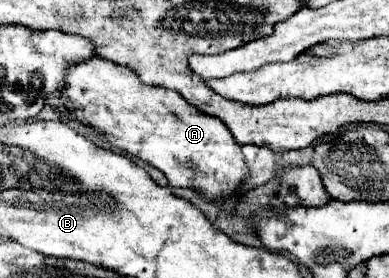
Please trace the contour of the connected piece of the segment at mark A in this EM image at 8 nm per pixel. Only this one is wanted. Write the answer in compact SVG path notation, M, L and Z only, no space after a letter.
M90 56L82 62L68 66L66 76L64 76L64 88L60 90L58 96L60 96L62 104L70 112L74 112L78 122L100 130L102 134L106 134L106 138L110 140L112 146L116 146L116 148L124 150L126 154L136 156L136 158L144 160L146 164L164 172L170 186L192 188L192 190L200 192L202 196L206 196L208 200L216 202L220 206L220 210L226 212L228 216L234 214L236 206L242 200L242 194L238 194L238 190L248 174L248 166L244 162L240 144L234 140L230 130L218 118L212 118L208 114L200 112L198 108L188 104L176 90L142 84L138 80L138 76L134 76L134 72L130 72L128 68L124 68L120 64L112 64L110 60L104 60L98 56Z

